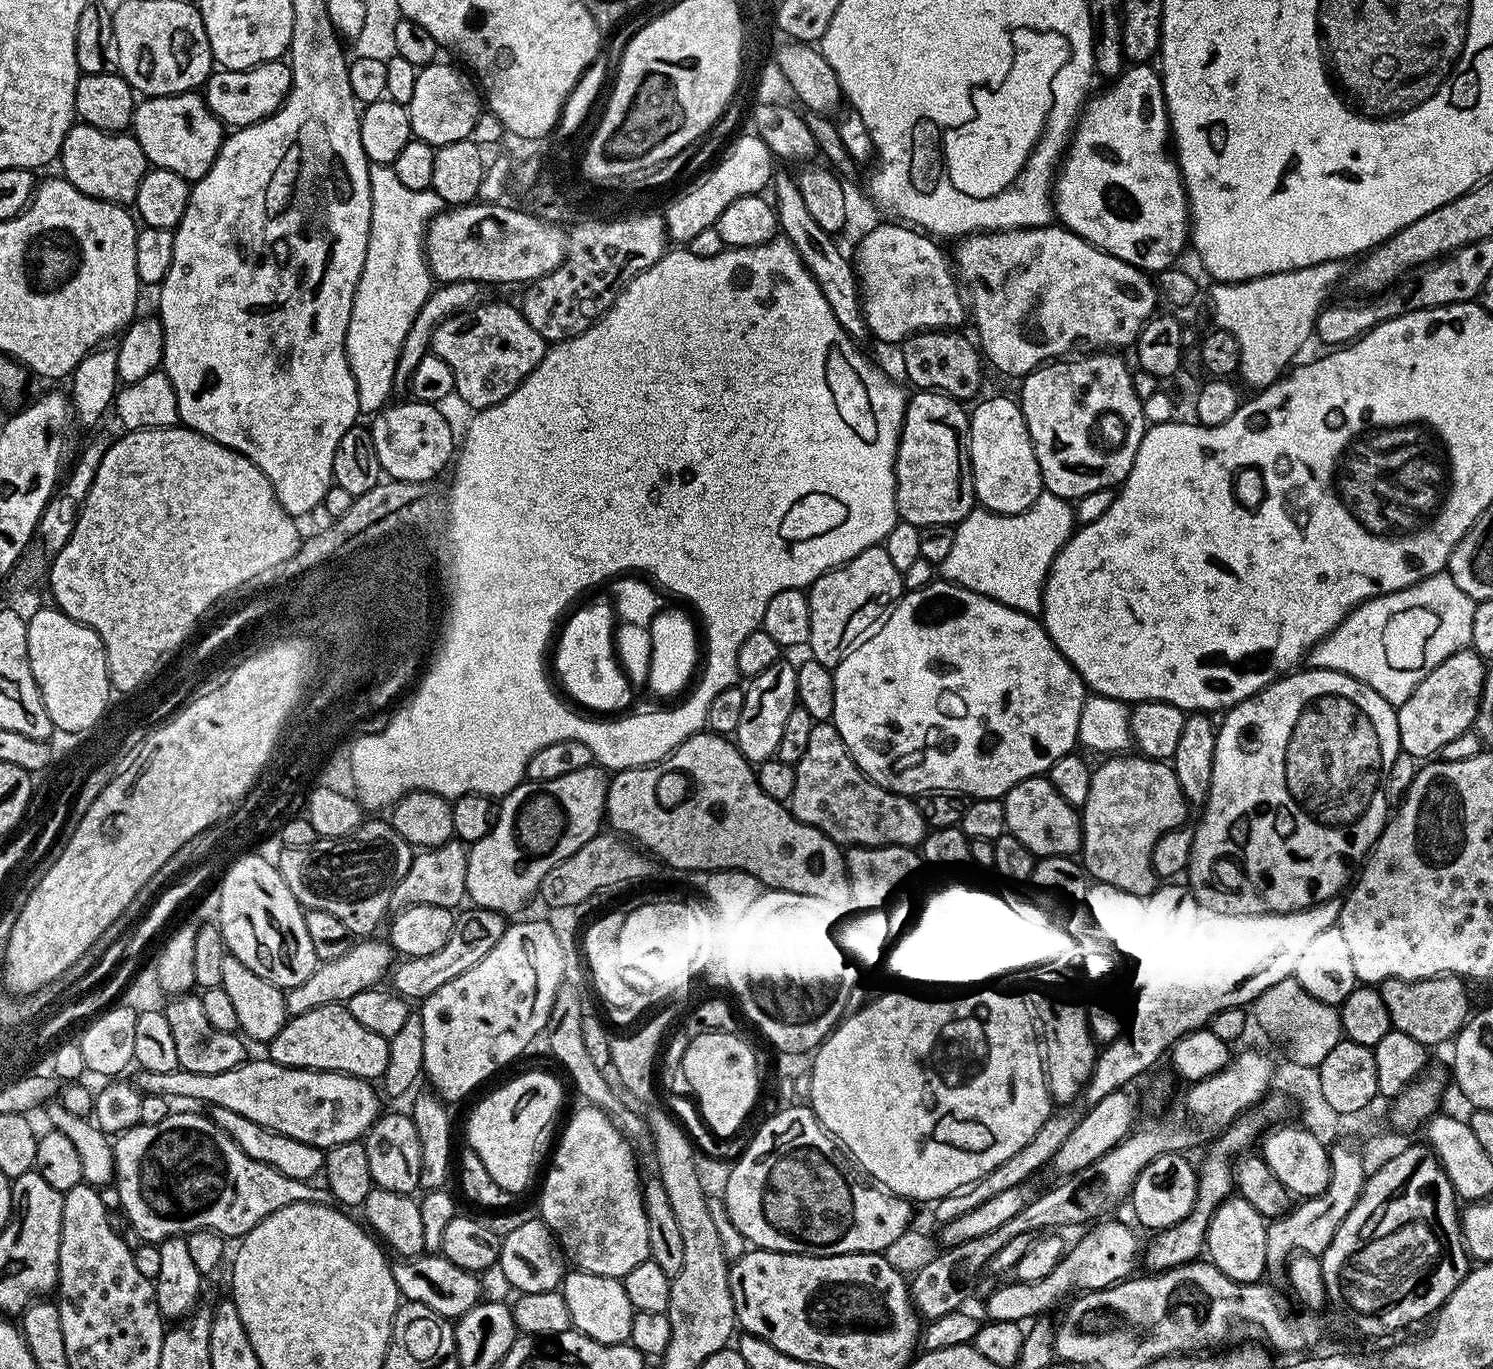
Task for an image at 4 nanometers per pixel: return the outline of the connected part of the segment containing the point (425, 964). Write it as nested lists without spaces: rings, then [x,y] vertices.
[[[471,907],[470,910],[461,911],[456,916],[456,922],[451,928],[450,937],[446,945],[434,954],[409,957],[403,959],[391,971],[391,987],[405,1000],[409,1002],[422,1002],[434,990],[444,986],[446,982],[452,981],[470,967],[476,966],[494,948],[494,943],[502,938],[507,928],[505,917],[498,912],[486,910],[485,908]]]

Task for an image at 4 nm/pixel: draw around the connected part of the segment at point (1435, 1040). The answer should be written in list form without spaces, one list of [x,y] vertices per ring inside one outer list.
[[[1435,976],[1429,980],[1390,978],[1382,981],[1378,987],[1382,1002],[1386,1002],[1386,1010],[1390,1013],[1393,1029],[1425,1046],[1447,1045],[1470,1015],[1469,985],[1459,976]]]

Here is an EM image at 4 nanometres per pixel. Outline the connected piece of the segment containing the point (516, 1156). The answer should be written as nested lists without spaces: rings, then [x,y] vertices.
[[[524,1072],[509,1084],[496,1088],[476,1109],[468,1120],[467,1147],[482,1158],[490,1178],[502,1186],[502,1190],[519,1194],[528,1188],[532,1180],[532,1167],[536,1164],[536,1143],[548,1128],[548,1123],[560,1108],[564,1092],[560,1084],[548,1072]]]

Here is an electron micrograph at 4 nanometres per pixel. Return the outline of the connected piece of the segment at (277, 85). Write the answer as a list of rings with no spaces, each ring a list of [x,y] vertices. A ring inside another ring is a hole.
[[[283,59],[271,60],[246,70],[213,71],[202,95],[208,108],[220,119],[220,123],[233,129],[257,124],[265,116],[271,116],[280,109],[292,88],[292,70]],[[232,124],[232,125],[231,125]]]

